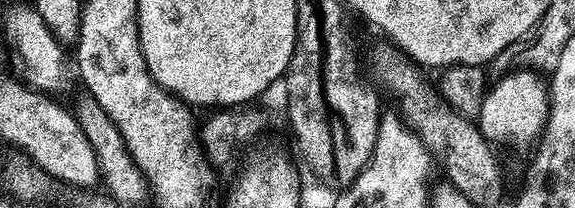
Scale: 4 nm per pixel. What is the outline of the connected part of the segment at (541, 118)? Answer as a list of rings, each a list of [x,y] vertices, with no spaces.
[[[533,69],[510,71],[503,79],[493,80],[492,86],[483,97],[483,105],[476,120],[476,126],[482,136],[491,144],[503,143],[506,147],[526,147],[535,142],[546,127],[546,119],[550,116],[550,88],[547,80]]]

